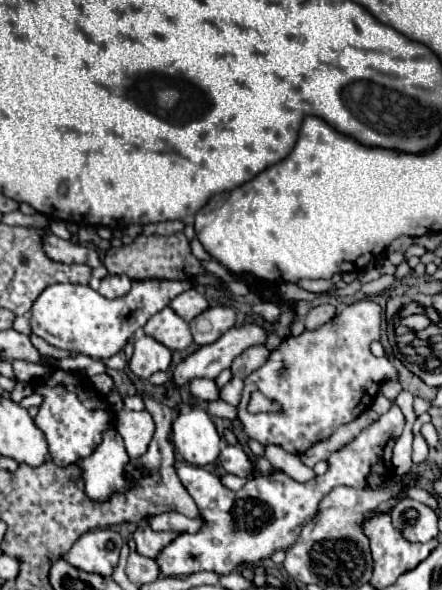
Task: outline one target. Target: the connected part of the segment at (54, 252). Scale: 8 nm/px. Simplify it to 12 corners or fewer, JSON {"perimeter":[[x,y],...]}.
{"perimeter":[[45,235],[45,253],[59,263],[89,265],[93,277],[109,273],[97,251]]}

